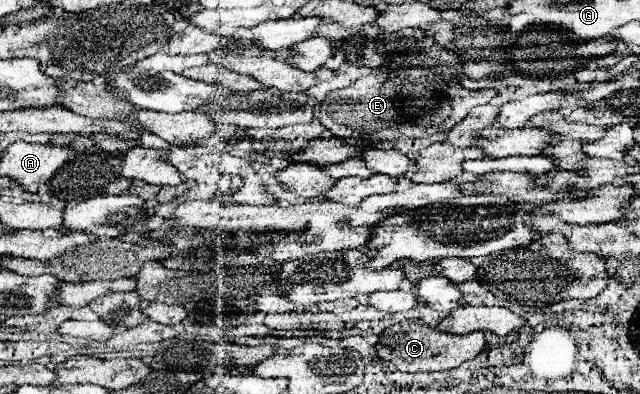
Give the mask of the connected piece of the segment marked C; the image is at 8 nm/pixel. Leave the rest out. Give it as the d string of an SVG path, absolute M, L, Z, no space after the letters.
M410 319L406 323L398 323L388 327L376 345L378 357L392 361L396 369L408 371L408 373L430 373L430 371L446 371L462 365L464 361L474 359L486 345L484 333L474 331L468 335L452 335L452 333L440 333L432 327L426 327L418 319Z

